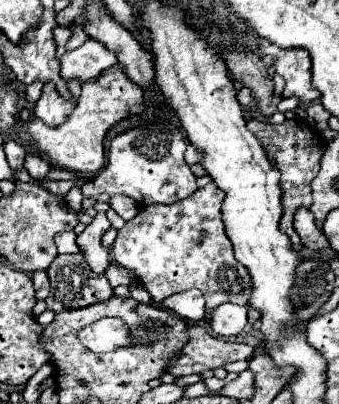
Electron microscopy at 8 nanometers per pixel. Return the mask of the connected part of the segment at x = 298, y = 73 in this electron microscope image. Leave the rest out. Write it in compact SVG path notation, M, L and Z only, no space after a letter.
M259 38L257 42L259 56L271 56L275 64L275 72L285 80L283 98L295 96L301 102L313 102L321 94L311 86L311 58L307 50L301 48L277 48L269 40Z

